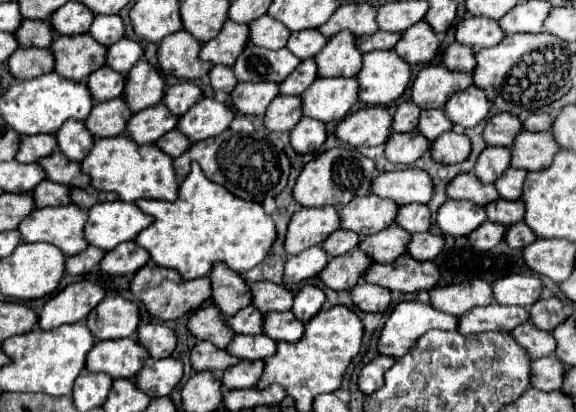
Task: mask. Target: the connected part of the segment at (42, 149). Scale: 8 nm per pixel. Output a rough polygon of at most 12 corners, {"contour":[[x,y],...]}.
{"contour":[[55,135],[23,137],[19,163],[33,163],[53,153]]}

